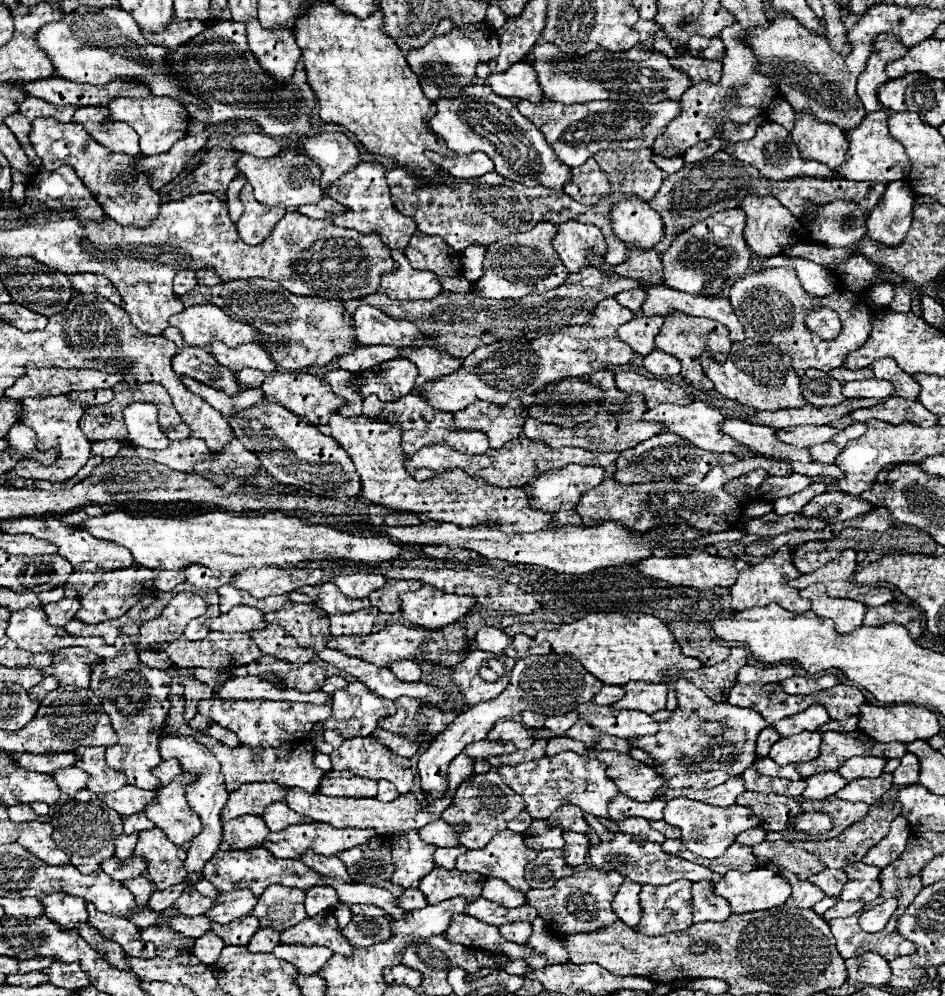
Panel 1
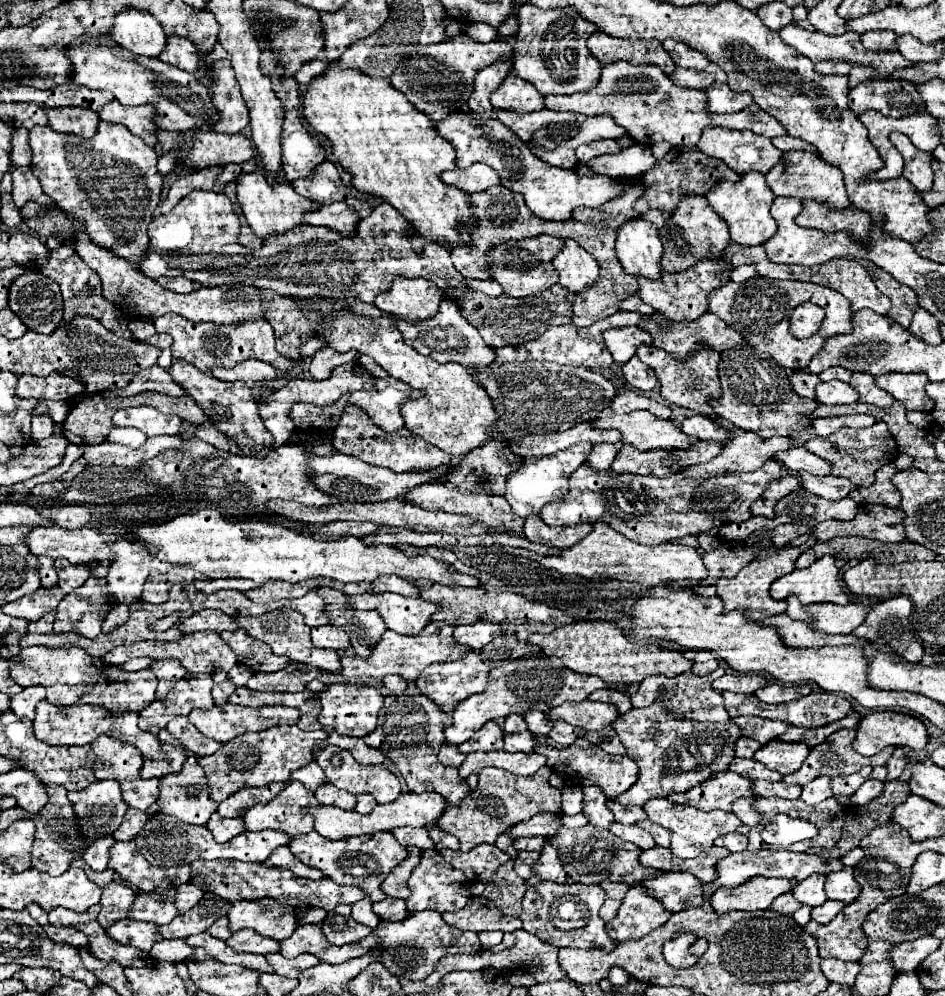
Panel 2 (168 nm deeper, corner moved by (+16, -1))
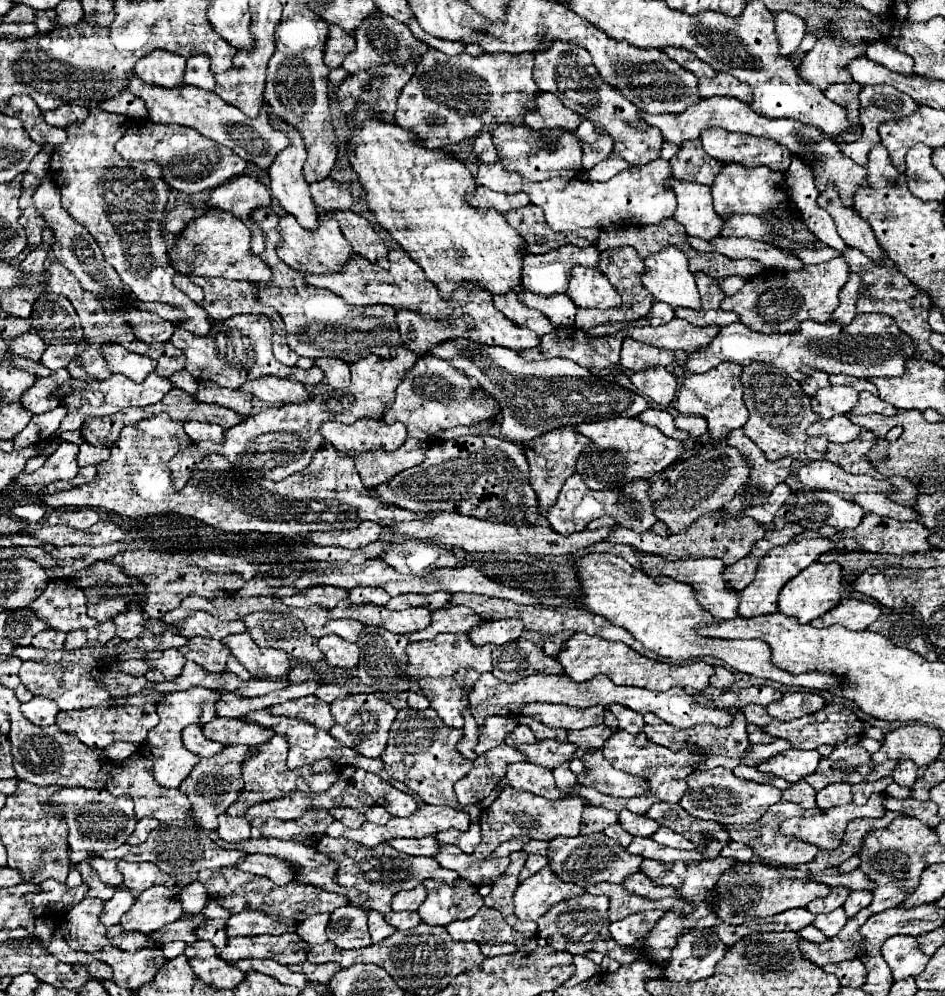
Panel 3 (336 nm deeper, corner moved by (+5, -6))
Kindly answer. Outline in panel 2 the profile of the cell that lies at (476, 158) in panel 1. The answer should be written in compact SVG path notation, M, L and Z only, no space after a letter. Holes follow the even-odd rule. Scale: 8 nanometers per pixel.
M476 162L466 170L460 170L460 168L446 170L440 174L440 180L446 184L452 184L464 192L480 192L480 190L486 190L486 188L498 184L498 174L490 166Z

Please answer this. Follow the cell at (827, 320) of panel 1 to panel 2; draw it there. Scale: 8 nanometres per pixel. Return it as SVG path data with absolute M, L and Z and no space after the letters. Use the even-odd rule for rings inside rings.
M806 302L795 308L790 316L790 332L796 338L814 336L824 319L825 311L820 306Z

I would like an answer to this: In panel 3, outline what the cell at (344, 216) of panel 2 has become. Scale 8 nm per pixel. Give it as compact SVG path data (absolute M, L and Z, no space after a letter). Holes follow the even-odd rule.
M343 213L337 217L337 221L339 221L343 237L349 241L349 245L353 247L353 251L357 255L389 269L389 259L387 259L389 249L383 243L383 239L377 235L377 231L373 231L373 227L369 225L369 221L363 215Z

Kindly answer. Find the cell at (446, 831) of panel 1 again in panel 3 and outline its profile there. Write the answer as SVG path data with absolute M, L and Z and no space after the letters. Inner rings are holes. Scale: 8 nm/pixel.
M419 837L419 839L393 839L389 841L391 847L397 851L403 851L407 855L425 855L431 857L435 855L435 847L439 847L435 837Z

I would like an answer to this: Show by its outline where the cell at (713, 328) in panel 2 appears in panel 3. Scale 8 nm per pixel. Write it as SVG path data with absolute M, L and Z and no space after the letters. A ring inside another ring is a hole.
M859 313L849 325L837 323L817 323L805 319L793 333L757 333L743 323L733 323L721 327L719 335L713 339L707 351L697 351L685 361L685 369L691 373L705 373L723 361L737 365L751 365L755 361L771 363L783 369L793 379L803 379L799 371L803 365L819 367L827 373L845 373L853 377L895 377L903 375L907 357L915 355L915 345L899 331L889 315L881 313Z

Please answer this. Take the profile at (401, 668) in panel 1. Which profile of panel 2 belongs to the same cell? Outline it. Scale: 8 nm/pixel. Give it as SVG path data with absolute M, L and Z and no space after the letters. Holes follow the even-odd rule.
M384 676L384 686L392 690L392 694L402 694L406 690L406 680L400 676Z

